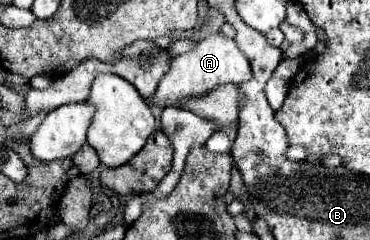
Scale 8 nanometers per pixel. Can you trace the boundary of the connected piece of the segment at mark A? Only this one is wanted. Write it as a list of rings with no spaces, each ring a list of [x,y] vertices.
[[[212,33],[206,39],[202,39],[192,51],[182,53],[176,59],[172,59],[170,69],[162,77],[154,97],[158,97],[160,101],[166,101],[166,103],[174,103],[174,101],[182,101],[188,97],[204,95],[210,89],[214,89],[216,85],[224,85],[224,83],[238,85],[238,83],[250,81],[250,77],[252,77],[250,61],[246,61],[246,55],[240,53],[236,41],[224,37],[222,33]]]

